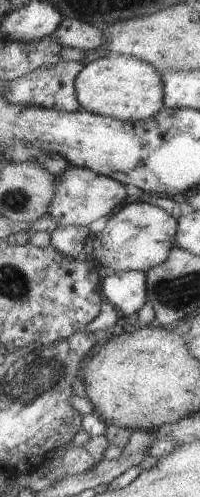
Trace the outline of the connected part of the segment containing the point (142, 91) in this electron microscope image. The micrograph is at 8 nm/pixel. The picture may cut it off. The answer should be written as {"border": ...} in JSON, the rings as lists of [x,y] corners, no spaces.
{"border":[[[110,54],[99,58],[83,67],[74,87],[81,109],[122,121],[146,121],[165,108],[161,74],[137,57]]]}

